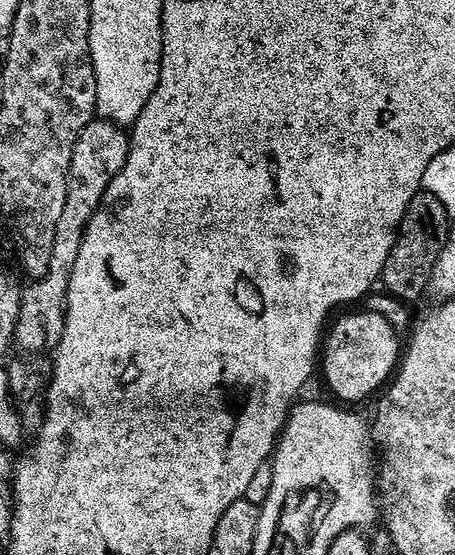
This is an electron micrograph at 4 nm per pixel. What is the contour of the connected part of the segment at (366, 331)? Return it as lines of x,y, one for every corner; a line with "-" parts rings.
371,310
347,314
337,319
335,327
329,330
321,346
321,370
323,366
327,386
337,397
355,402
373,393
375,389
378,391
392,377
401,358
401,342
399,346
394,328
381,315

